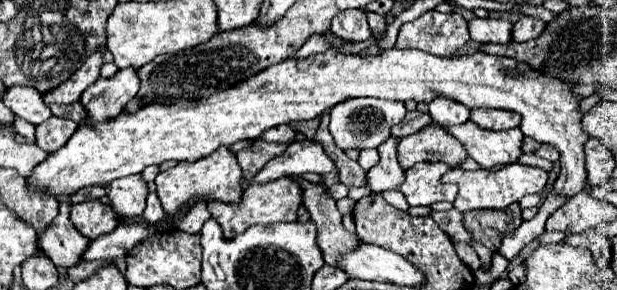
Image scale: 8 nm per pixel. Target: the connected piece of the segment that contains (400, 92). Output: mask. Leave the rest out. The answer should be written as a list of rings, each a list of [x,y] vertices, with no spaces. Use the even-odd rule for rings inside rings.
[[[329,49],[325,53],[317,53],[313,57],[305,59],[285,59],[277,65],[271,65],[263,69],[257,75],[251,75],[249,79],[231,85],[225,91],[217,91],[209,97],[197,99],[197,101],[179,101],[171,105],[163,103],[149,103],[137,113],[121,113],[121,117],[113,121],[103,121],[101,125],[93,127],[79,127],[73,137],[59,149],[57,153],[51,153],[49,159],[45,159],[37,169],[33,169],[33,177],[27,179],[29,187],[41,187],[53,197],[69,197],[75,191],[89,187],[89,185],[109,185],[113,179],[129,177],[135,173],[141,173],[149,165],[159,165],[163,161],[175,159],[175,161],[197,161],[213,153],[217,147],[233,145],[235,141],[243,139],[259,139],[263,131],[271,127],[279,127],[289,121],[309,121],[315,117],[321,117],[325,111],[331,111],[337,103],[343,103],[353,97],[375,97],[375,99],[391,99],[391,101],[417,101],[417,103],[431,103],[437,97],[445,97],[451,101],[457,101],[469,109],[477,107],[493,107],[493,109],[507,109],[521,115],[521,131],[535,139],[545,141],[561,153],[561,175],[557,177],[553,185],[553,193],[573,197],[575,193],[585,189],[585,157],[583,157],[583,145],[589,139],[583,133],[579,111],[581,97],[573,93],[571,81],[561,77],[553,77],[549,73],[541,73],[527,63],[515,61],[511,57],[497,57],[487,53],[473,53],[473,55],[461,55],[461,57],[437,57],[429,55],[419,49],[387,49],[377,55],[351,55],[337,49]]]

